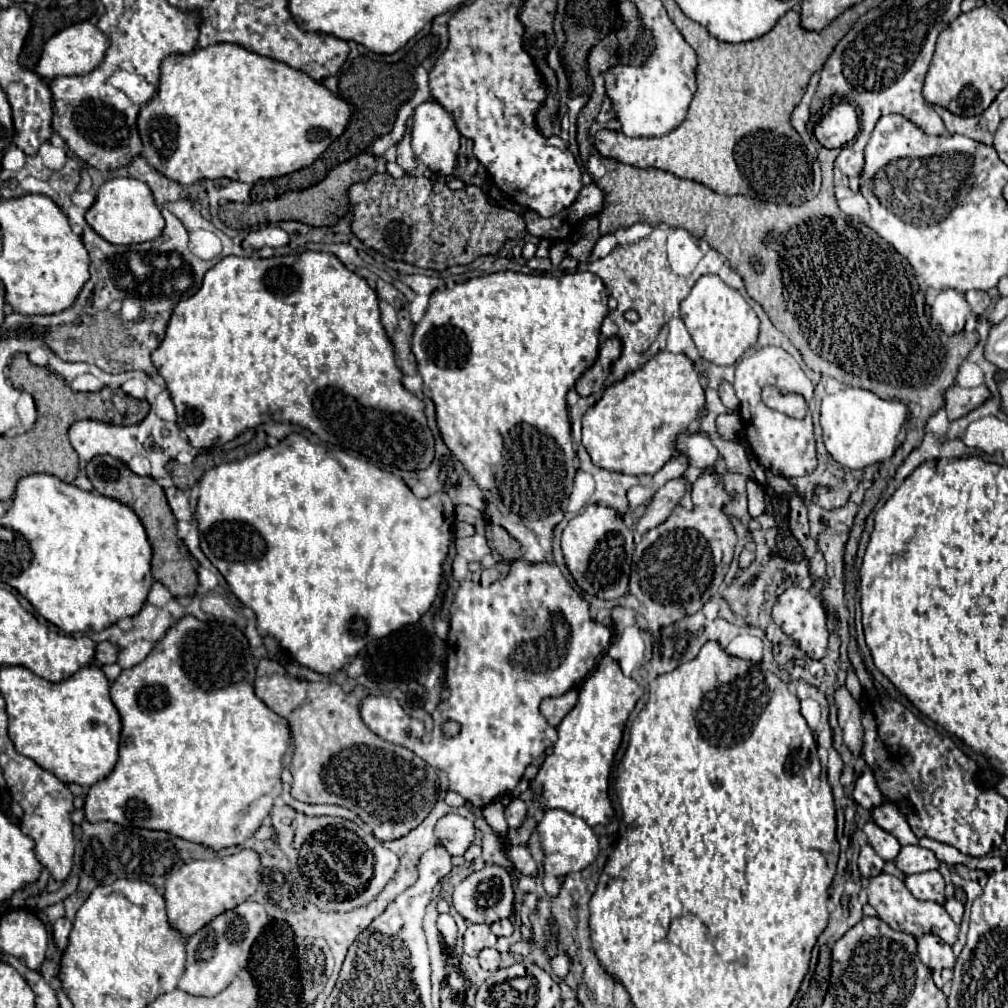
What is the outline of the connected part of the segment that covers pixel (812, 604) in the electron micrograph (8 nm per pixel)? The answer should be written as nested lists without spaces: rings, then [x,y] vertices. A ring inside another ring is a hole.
[[[792,586],[784,590],[774,608],[772,608],[772,620],[780,626],[780,630],[790,636],[796,646],[812,660],[822,660],[828,652],[828,628],[826,628],[826,610],[822,608],[820,600],[810,592],[800,586]]]

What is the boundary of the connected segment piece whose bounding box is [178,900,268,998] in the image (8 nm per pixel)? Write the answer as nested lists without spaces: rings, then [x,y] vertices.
[[[246,900],[236,908],[210,920],[186,942],[186,954],[188,954],[186,972],[180,978],[178,988],[192,996],[204,996],[204,998],[220,994],[234,980],[234,976],[246,966],[250,948],[266,924],[268,924],[266,910],[262,904],[254,900]]]

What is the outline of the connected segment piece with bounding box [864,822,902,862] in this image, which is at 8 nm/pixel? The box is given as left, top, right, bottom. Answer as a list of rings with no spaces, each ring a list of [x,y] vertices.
[[[868,822],[864,826],[864,834],[868,836],[870,846],[874,846],[874,850],[878,850],[878,856],[886,862],[894,862],[898,852],[900,852],[900,842],[886,830],[882,830],[880,826],[876,826],[874,822]]]

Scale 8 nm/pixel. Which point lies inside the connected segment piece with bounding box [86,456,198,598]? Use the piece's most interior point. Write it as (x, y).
(172, 565)

